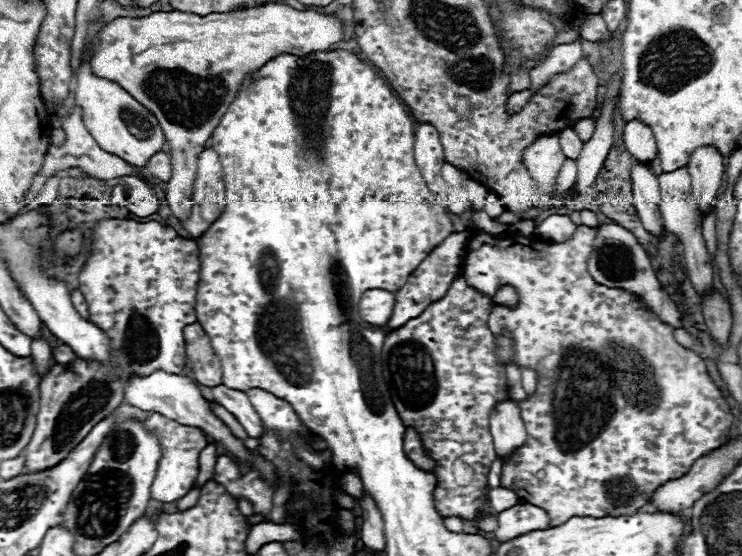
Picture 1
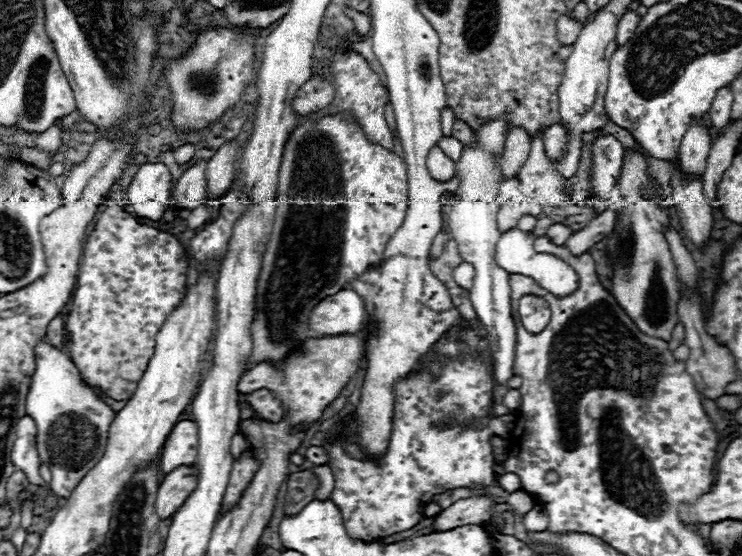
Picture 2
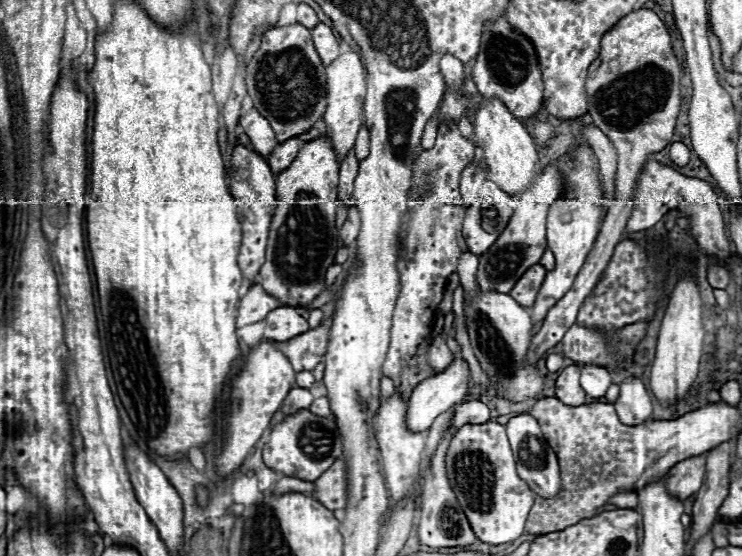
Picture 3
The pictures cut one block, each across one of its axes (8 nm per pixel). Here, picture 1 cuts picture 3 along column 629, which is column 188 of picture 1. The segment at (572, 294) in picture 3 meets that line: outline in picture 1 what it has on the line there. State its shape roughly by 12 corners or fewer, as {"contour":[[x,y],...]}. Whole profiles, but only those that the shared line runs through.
{"contour":[[270,2],[116,18],[92,74],[158,118],[190,216],[198,156],[240,82],[328,50],[338,16]]}

